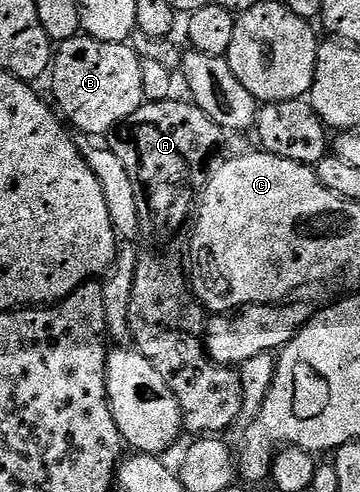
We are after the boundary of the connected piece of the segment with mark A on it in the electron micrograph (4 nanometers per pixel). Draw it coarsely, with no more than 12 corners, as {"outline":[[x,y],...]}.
{"outline":[[190,100],[144,101],[130,341],[219,436],[240,371],[207,357],[208,311],[166,246],[225,132]]}

